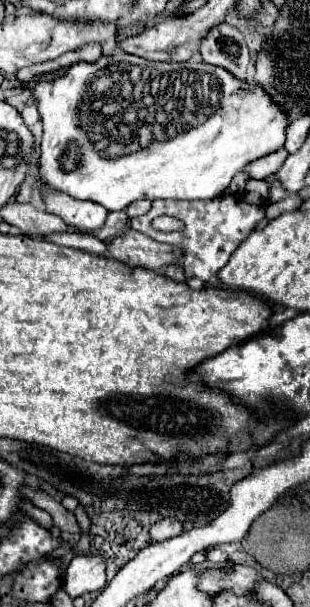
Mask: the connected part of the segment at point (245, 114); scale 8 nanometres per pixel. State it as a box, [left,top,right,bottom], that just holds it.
[32,52,290,212]

